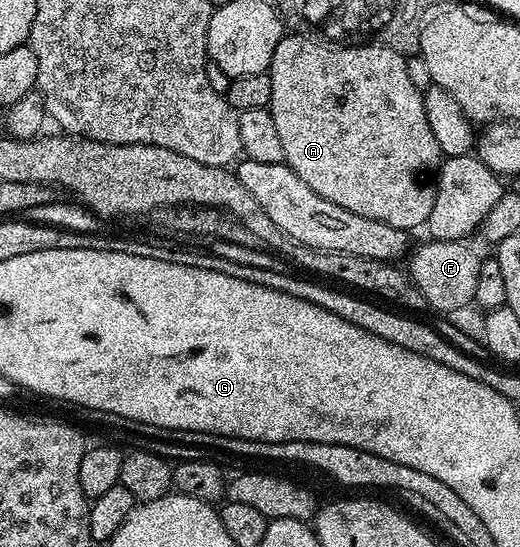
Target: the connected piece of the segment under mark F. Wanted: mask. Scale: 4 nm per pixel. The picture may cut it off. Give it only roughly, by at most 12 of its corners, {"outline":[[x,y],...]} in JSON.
{"outline":[[465,241],[412,248],[407,274],[426,304],[473,303],[482,256]]}

